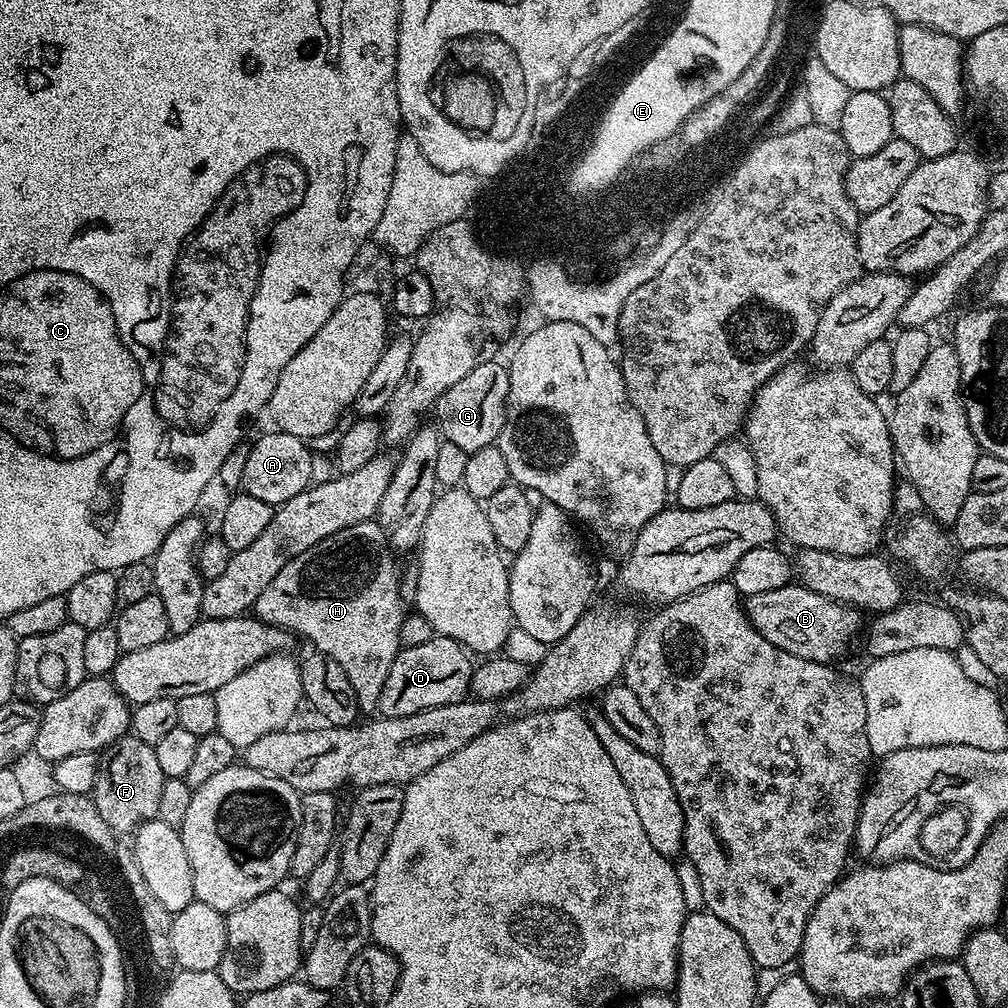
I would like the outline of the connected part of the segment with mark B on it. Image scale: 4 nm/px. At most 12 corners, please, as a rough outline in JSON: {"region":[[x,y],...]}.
{"region":[[799,582],[749,596],[748,621],[819,664],[862,632],[859,607]]}

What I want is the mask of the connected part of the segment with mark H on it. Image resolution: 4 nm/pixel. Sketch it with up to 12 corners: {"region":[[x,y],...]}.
{"region":[[375,519],[286,562],[257,620],[305,636],[379,709],[402,647]]}

